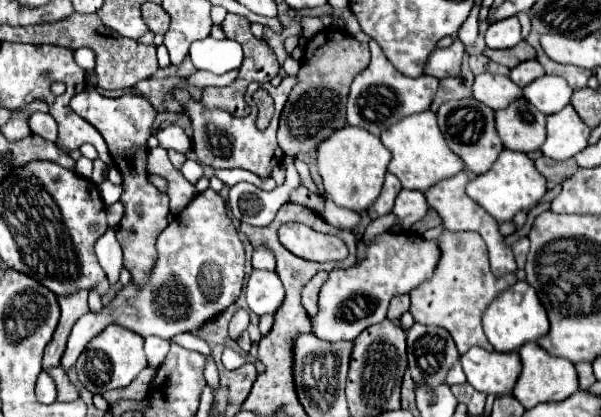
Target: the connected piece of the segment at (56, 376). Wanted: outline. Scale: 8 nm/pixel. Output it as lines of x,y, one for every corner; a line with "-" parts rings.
55,366
55,368
45,370
45,372
47,372
49,376
53,376
53,380
55,380
55,384
57,384
57,400
75,400
75,398
79,398
77,388
69,382
69,378
67,378
67,374
63,372
61,366

